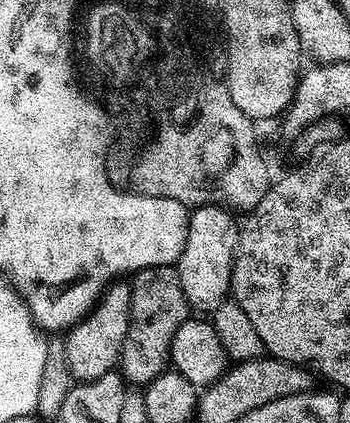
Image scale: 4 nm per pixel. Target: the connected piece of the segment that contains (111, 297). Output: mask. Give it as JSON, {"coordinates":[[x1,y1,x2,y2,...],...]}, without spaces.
{"coordinates":[[119,280,108,286,94,308,66,331,65,356,71,377,76,383,92,382,97,380,97,376,110,374,118,367,125,332,129,332,130,315,131,287,126,281]]}

